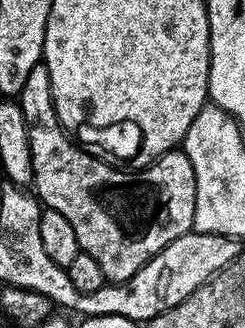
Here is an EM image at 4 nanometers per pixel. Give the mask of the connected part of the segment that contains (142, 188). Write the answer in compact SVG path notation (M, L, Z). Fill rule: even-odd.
M42 61L34 65L34 69L30 69L30 77L26 77L26 85L22 85L18 102L22 114L26 117L26 129L30 133L30 157L34 161L32 183L35 194L44 207L62 213L62 217L70 221L70 226L78 237L80 250L90 253L90 257L98 261L107 282L121 283L134 277L134 273L138 273L138 269L142 269L146 261L166 249L170 241L193 230L192 222L196 212L194 165L190 165L190 157L186 157L182 149L167 151L160 158L153 159L147 167L139 168L138 173L112 167L103 159L97 159L95 154L73 142L69 132L61 127L60 119L56 115L56 102L52 96L50 73Z

